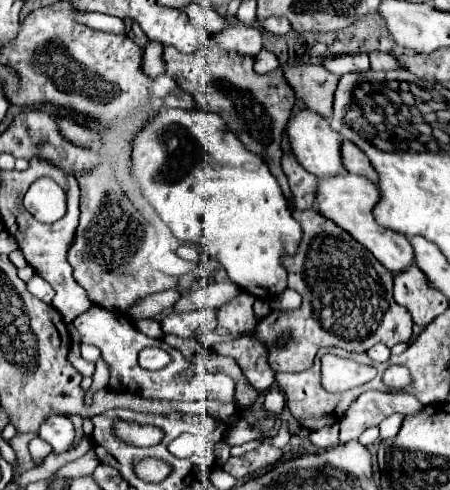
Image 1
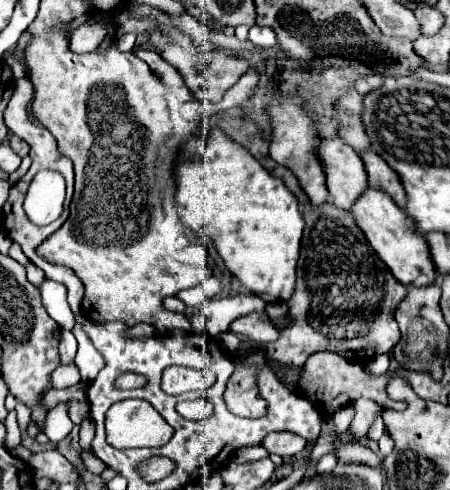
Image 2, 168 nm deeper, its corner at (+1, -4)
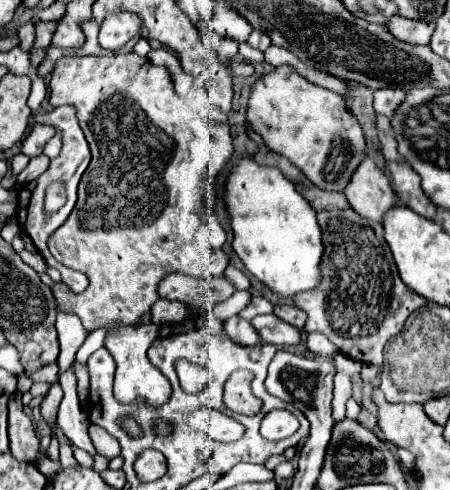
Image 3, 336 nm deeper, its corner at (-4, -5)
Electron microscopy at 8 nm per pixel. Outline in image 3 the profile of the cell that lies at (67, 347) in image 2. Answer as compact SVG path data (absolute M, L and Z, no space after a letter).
M68 368L62 376L60 376L60 384L64 390L64 398L60 402L60 410L58 410L58 426L62 428L62 432L82 450L86 450L88 454L96 454L96 448L88 436L88 426L90 420L86 414L80 412L80 404L78 404L78 396L76 396L76 378L70 372L72 368Z

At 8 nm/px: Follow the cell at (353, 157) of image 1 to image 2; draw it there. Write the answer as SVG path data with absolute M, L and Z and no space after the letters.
M373 149L359 151L359 157L363 159L363 165L365 165L365 171L369 177L369 187L389 193L391 199L403 209L405 207L405 191L403 191L403 185L401 185L397 173L391 171L391 167L379 155L375 155Z

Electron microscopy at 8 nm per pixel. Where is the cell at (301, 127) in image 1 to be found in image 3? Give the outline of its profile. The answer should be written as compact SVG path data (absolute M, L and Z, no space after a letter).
M372 158L362 160L344 194L360 216L376 222L382 222L384 214L398 204L390 178L374 164Z

